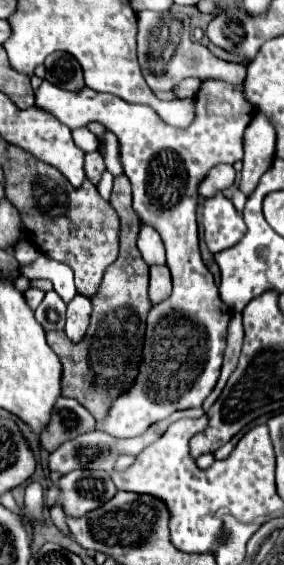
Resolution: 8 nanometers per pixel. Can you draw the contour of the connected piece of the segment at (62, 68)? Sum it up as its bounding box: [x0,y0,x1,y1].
[46,51,84,91]

